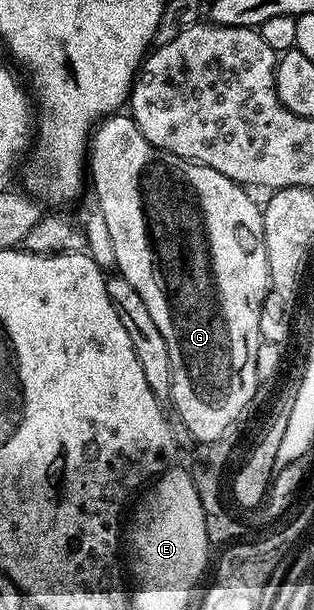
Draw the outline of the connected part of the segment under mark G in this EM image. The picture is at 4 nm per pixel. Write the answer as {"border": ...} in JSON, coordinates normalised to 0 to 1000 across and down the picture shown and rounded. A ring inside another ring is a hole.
{"border":[[[357,189],[328,193],[290,221],[283,239],[283,297],[303,302],[303,323],[315,328],[315,343],[328,348],[328,369],[341,374],[341,389],[354,393],[354,415],[366,420],[376,452],[411,457],[433,474],[436,484],[462,495],[475,518],[500,538],[525,564],[538,567],[538,595],[551,608],[541,662],[557,662],[557,677],[576,695],[596,702],[624,725],[643,726],[707,716],[739,702],[736,695],[787,670],[787,662],[812,651],[812,643],[831,638],[818,621],[818,569],[831,562],[831,507],[850,482],[857,457],[857,425],[844,411],[844,372],[838,370],[838,346],[828,331],[796,323],[790,311],[742,293],[704,287],[704,280],[678,280],[678,274],[653,274],[627,264],[592,264],[583,257],[551,254],[538,248],[513,248],[449,221],[436,202],[411,189]]]}

